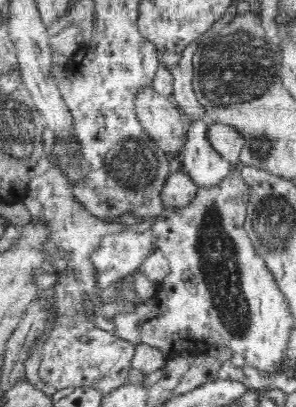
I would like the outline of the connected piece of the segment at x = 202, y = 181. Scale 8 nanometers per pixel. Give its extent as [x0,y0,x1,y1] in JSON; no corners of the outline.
[180,117,231,189]

